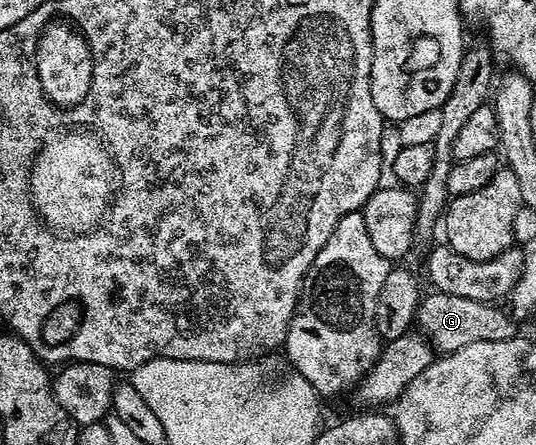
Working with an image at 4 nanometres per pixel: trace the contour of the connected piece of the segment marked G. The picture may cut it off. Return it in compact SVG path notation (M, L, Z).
M436 291L426 292L422 296L421 305L417 309L416 324L420 332L429 338L434 350L442 354L454 353L459 351L459 347L467 347L467 343L476 341L505 341L519 333L514 318L505 309L496 309L489 301L463 299L459 295Z

